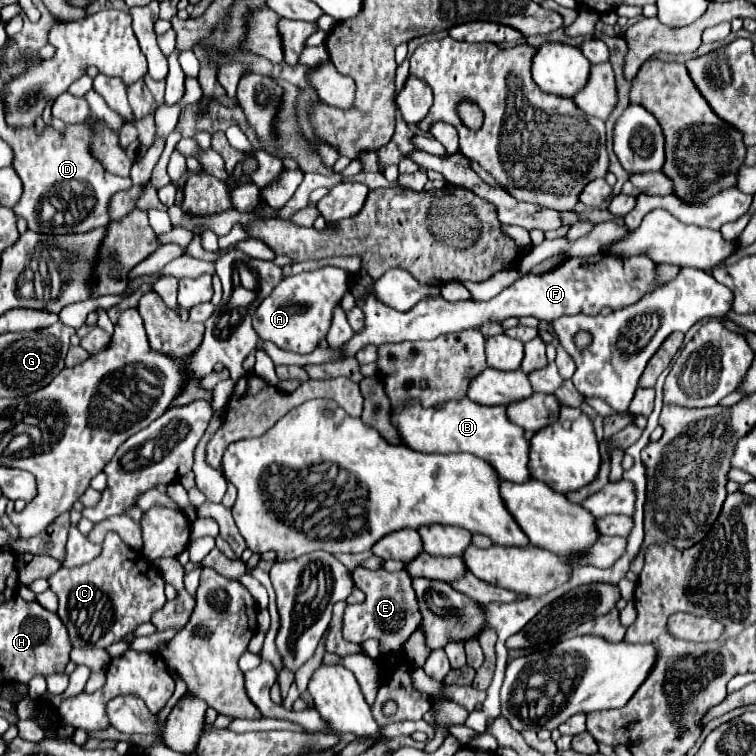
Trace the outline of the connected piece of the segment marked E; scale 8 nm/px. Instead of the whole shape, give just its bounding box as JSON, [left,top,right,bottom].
[343,567,433,727]

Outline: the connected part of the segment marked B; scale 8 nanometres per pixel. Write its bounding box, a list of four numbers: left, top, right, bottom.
[391,399,529,483]

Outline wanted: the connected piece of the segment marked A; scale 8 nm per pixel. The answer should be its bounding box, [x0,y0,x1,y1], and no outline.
[253,267,351,353]

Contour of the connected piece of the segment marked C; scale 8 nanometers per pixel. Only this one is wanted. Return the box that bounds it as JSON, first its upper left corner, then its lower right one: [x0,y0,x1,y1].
[49,531,165,647]

